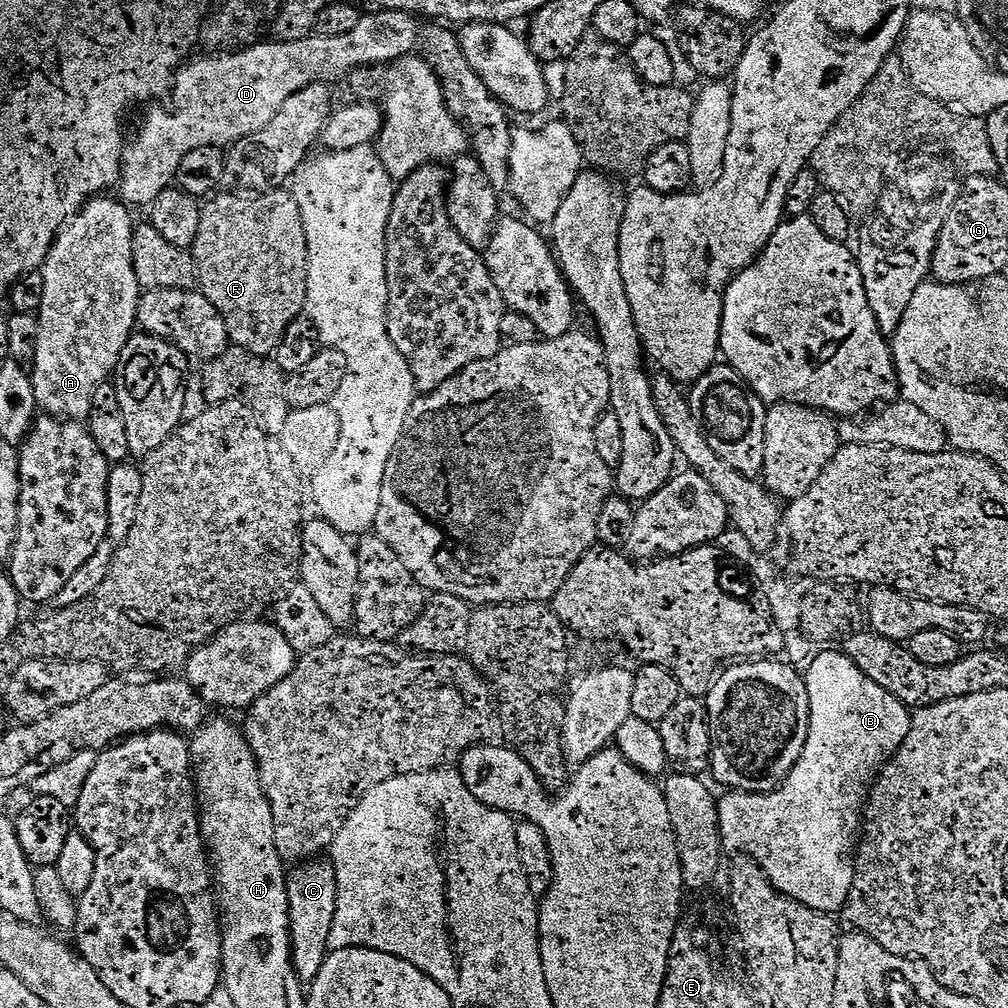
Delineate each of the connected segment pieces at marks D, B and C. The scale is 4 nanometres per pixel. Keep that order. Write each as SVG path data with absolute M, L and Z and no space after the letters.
M379 10L369 11L367 14L361 15L360 21L354 28L346 34L338 34L336 37L326 37L313 34L310 36L303 36L301 40L281 40L279 42L261 42L255 44L252 48L244 48L241 52L229 52L227 54L216 54L211 58L212 60L200 60L197 64L188 62L181 67L180 71L176 74L176 82L170 93L170 101L172 100L172 112L167 112L166 109L160 108L164 106L156 106L151 109L152 113L144 120L144 125L136 132L136 137L131 137L130 143L124 149L124 161L120 167L120 183L118 185L118 196L124 204L128 206L135 206L134 204L143 204L143 206L149 206L157 198L158 194L162 190L173 187L176 175L178 174L178 166L182 166L182 158L186 158L186 154L190 154L190 150L198 150L198 146L214 146L219 148L221 146L231 146L238 143L240 139L246 138L248 135L254 134L256 131L260 131L264 126L268 126L270 120L278 114L278 110L281 109L282 104L286 102L292 94L297 94L306 86L310 86L316 81L323 81L326 76L331 72L335 74L343 74L349 72L351 68L366 68L369 66L388 66L391 60L395 62L403 61L405 56L413 55L417 51L420 42L420 33L422 31L422 24L419 19L413 13L400 12L399 10L390 10L389 12L382 12Z
M820 650L806 671L810 698L810 734L802 758L790 770L786 782L773 792L725 791L717 806L723 847L749 856L782 894L802 902L815 912L836 914L850 894L856 873L858 837L862 832L864 810L880 771L896 755L910 734L912 712L878 683L871 681L843 651Z
M313 858L295 865L288 873L288 907L291 914L292 963L301 981L314 980L330 949L329 936L337 909L337 872L331 859Z

